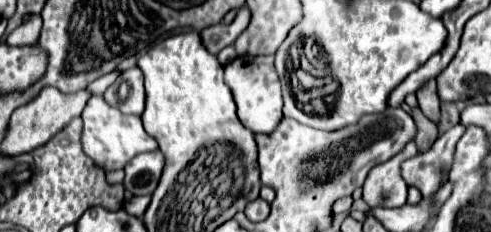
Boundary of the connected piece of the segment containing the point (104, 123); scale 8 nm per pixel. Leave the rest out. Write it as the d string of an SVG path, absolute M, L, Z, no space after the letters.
M91 96L81 118L83 118L83 136L81 136L83 150L105 172L123 170L129 158L135 158L141 152L157 150L157 142L143 130L141 118L133 114L123 114L121 110L109 106L103 96Z

